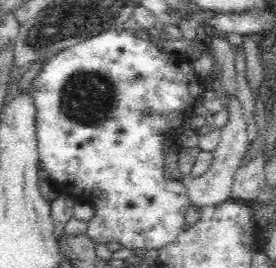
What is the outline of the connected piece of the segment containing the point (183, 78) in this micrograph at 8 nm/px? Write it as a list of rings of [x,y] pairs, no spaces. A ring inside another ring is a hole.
[[[117,28],[103,31],[97,36],[82,40],[79,44],[71,46],[55,54],[43,64],[29,88],[27,95],[33,99],[36,111],[35,137],[37,137],[37,154],[41,160],[41,166],[48,174],[48,180],[53,182],[60,194],[69,195],[76,200],[86,201],[94,207],[93,217],[85,223],[85,234],[93,243],[103,243],[108,246],[110,243],[117,243],[120,248],[131,250],[159,250],[166,244],[172,243],[184,229],[185,214],[191,206],[186,187],[179,179],[167,180],[163,175],[165,168],[165,148],[168,140],[178,140],[179,133],[171,127],[169,118],[179,112],[189,112],[193,104],[199,104],[202,93],[205,91],[202,79],[198,77],[191,67],[190,60],[184,56],[174,54],[170,51],[162,51],[160,47],[153,46],[149,42],[135,35],[135,31],[126,28]]]

